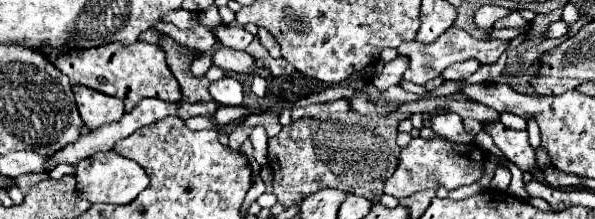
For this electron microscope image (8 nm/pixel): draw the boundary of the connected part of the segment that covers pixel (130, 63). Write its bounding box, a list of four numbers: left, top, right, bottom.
[49,42,181,112]

